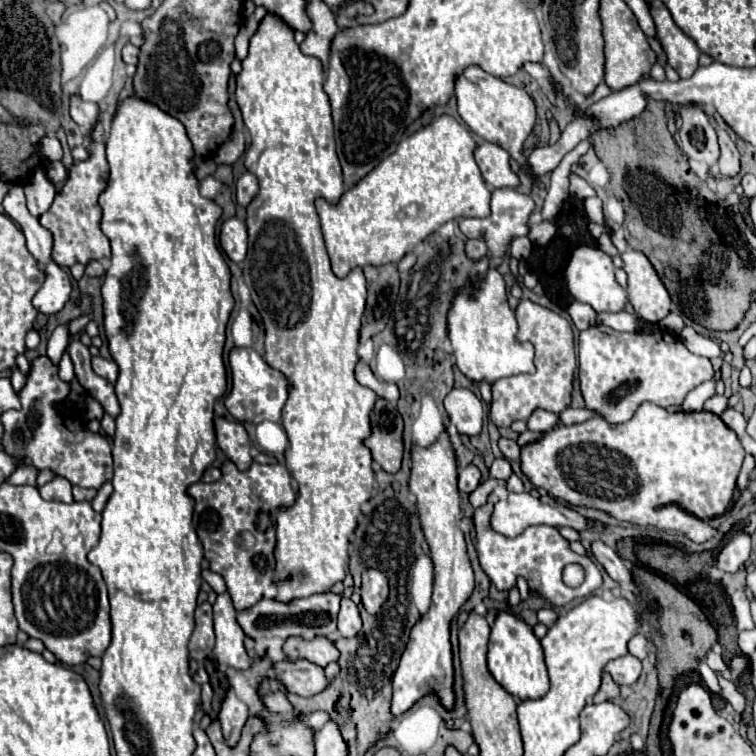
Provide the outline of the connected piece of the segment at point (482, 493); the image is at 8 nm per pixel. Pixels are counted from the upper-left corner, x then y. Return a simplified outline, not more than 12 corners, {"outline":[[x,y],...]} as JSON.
{"outline":[[488,478],[474,492],[470,504],[474,508],[484,506],[488,494],[496,486],[506,486],[504,480]]}

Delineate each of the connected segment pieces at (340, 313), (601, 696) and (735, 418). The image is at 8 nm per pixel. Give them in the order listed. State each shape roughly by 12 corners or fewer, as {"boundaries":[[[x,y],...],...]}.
{"boundaries":[[[266,14],[244,282],[292,382],[274,600],[342,582],[374,490],[366,278],[332,272],[344,192],[318,58]],[[608,672],[602,674],[602,686],[592,702],[614,700],[620,686]],[[728,408],[722,420],[728,426],[746,426],[742,412]]]}

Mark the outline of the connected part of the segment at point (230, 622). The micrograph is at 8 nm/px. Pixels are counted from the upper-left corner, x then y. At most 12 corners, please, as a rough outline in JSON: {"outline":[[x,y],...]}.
{"outline":[[226,592],[212,607],[215,660],[246,670],[244,632]]}

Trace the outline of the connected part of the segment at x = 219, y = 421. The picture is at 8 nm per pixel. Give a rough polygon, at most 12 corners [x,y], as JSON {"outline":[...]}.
{"outline":[[216,418],[222,452],[248,470],[250,438],[242,424]]}

